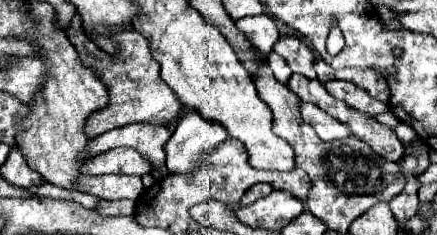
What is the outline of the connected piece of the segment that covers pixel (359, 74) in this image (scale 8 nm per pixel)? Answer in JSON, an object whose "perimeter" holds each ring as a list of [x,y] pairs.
{"perimeter":[[[346,68],[346,70],[338,70],[336,72],[336,78],[338,80],[346,80],[346,82],[352,82],[356,86],[364,86],[374,98],[378,98],[380,102],[388,102],[390,97],[390,90],[388,90],[388,84],[386,84],[386,78],[374,70],[374,68]]]}

